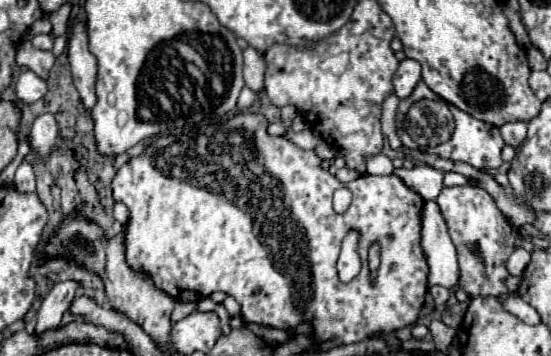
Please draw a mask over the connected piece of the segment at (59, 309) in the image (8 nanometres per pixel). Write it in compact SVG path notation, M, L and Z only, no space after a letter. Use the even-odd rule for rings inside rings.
M59 282L51 288L47 298L41 302L41 308L37 312L37 324L35 324L35 336L49 332L49 328L57 328L61 322L63 312L69 308L73 302L75 290L79 288L77 282Z

